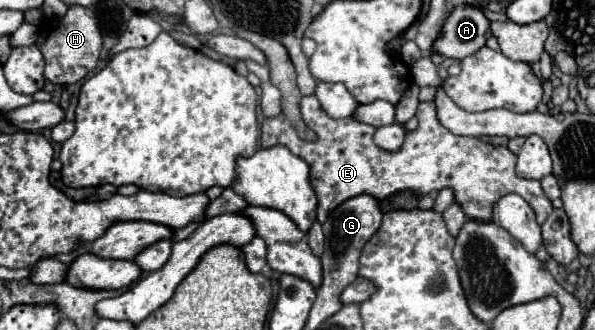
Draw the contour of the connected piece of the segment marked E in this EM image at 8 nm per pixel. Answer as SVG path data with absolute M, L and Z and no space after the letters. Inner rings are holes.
M314 95L302 97L300 111L304 123L312 127L312 131L318 135L316 143L300 141L296 129L280 113L278 117L264 119L262 147L270 149L274 145L286 145L294 155L310 163L314 191L318 195L320 223L326 221L332 209L336 209L340 203L344 203L354 195L368 193L374 195L376 199L384 199L404 189L410 189L416 195L426 195L430 191L440 191L442 187L452 187L456 201L462 205L462 211L478 221L490 221L492 203L506 193L518 193L520 197L524 197L526 203L534 209L538 225L542 225L554 209L550 199L542 191L540 181L526 181L514 173L516 155L512 155L506 147L496 147L476 137L460 137L450 133L446 127L440 125L432 101L418 105L416 113L418 129L406 133L402 149L394 153L378 149L378 145L374 145L372 125L358 123L352 117L346 119L328 117Z

